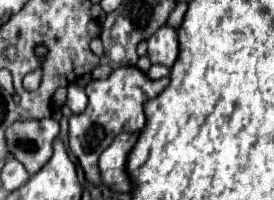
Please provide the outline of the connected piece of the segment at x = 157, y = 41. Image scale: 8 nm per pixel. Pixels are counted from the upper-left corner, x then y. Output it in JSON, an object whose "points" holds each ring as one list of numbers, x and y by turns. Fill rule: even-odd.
{"points":[[161,27,157,29,149,41,149,59,151,63,161,63,165,67,171,67,177,61,177,51,179,51,179,43,177,43,177,31,173,27]]}

